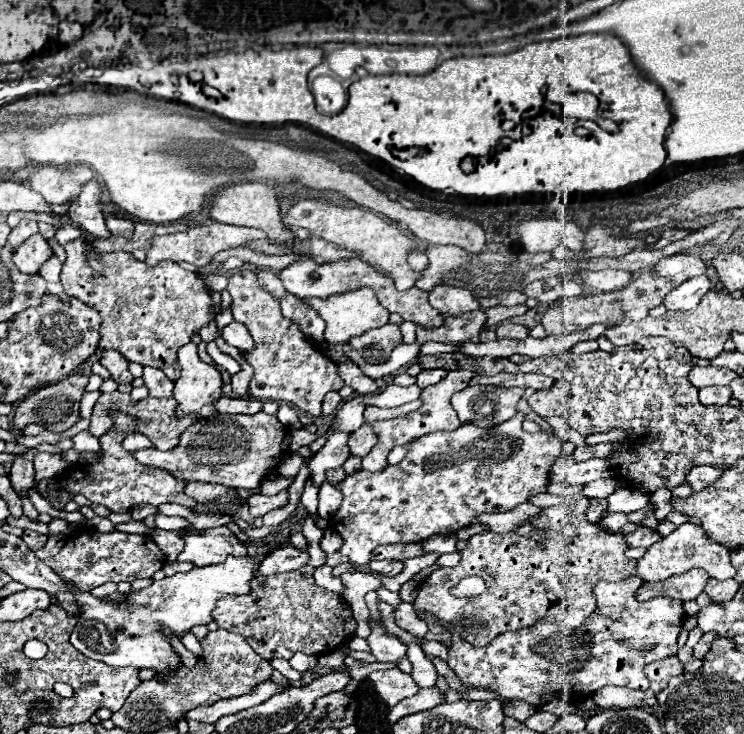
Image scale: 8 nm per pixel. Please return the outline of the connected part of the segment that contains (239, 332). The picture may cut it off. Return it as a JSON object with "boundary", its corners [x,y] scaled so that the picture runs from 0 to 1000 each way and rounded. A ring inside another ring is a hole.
{"boundary":[[[315,436],[298,450],[298,460],[304,469],[309,469],[320,477],[339,477],[341,474],[341,463],[339,463],[336,452],[331,450],[331,444],[323,439],[315,439]]]}

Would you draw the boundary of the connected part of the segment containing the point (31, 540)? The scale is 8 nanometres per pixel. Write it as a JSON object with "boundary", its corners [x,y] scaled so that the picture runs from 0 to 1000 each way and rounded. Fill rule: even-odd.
{"boundary":[[[35,722],[32,725],[32,730],[30,730],[30,736],[38,741],[38,747],[40,749],[54,749],[59,741],[62,741],[62,730],[54,730],[54,728],[48,728],[46,722]]]}

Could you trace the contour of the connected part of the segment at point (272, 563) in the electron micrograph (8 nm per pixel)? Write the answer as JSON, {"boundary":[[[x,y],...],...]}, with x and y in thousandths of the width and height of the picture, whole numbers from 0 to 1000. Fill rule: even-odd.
{"boundary":[[[374,744],[349,766],[347,779],[352,785],[363,785],[374,779],[392,779],[411,768],[414,768],[414,752],[401,749],[395,744]]]}

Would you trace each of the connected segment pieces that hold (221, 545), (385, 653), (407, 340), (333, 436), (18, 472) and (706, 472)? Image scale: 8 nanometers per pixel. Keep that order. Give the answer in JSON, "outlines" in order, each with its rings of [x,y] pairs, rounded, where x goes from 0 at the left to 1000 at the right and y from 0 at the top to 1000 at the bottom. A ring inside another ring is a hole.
{"outlines":[[[[285,719],[272,728],[253,728],[250,744],[239,757],[242,766],[258,766],[263,771],[296,768],[304,757],[328,759],[332,747],[306,722],[306,719]]],[[[497,842],[495,850],[497,850],[497,866],[492,869],[492,875],[508,902],[535,902],[535,896],[546,894],[546,880],[532,866],[522,864],[511,845]]],[[[543,437],[538,443],[538,450],[542,460],[543,469],[552,469],[559,463],[559,447],[560,443],[555,439]]],[[[441,583],[441,599],[438,599],[435,610],[417,627],[417,646],[419,646],[419,657],[425,662],[430,662],[438,654],[435,651],[438,640],[454,638],[465,629],[465,624],[470,621],[468,597],[470,597],[468,589]]],[[[22,624],[16,629],[16,638],[13,638],[13,657],[16,662],[24,668],[24,670],[35,670],[46,662],[43,657],[43,649],[46,649],[46,638],[43,638],[43,629],[35,627],[35,624]]],[[[935,635],[930,638],[930,643],[925,646],[925,659],[938,670],[938,668],[946,668],[949,662],[960,659],[968,649],[970,649],[973,638],[965,638],[965,635]]]]}

